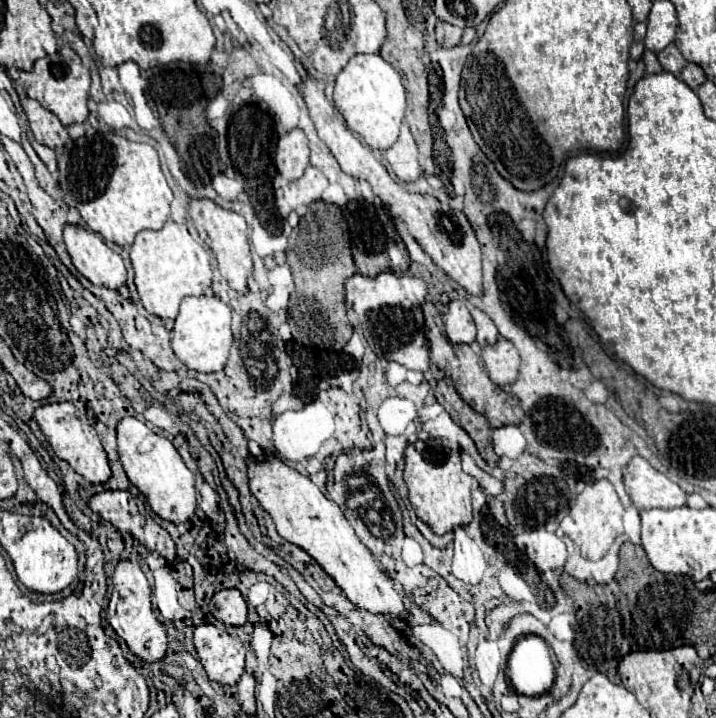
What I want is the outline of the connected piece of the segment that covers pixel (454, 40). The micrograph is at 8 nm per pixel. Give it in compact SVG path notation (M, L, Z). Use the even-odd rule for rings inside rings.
M437 22L435 34L437 34L437 42L443 48L453 48L453 46L457 46L461 42L463 30L457 28L457 26L453 26L453 24L447 24L447 22Z

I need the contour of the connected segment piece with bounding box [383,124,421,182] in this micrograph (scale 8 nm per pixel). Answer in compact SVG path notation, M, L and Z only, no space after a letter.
M403 124L399 140L389 150L385 150L383 156L401 182L415 182L421 178L421 170L417 164L417 144L407 124Z

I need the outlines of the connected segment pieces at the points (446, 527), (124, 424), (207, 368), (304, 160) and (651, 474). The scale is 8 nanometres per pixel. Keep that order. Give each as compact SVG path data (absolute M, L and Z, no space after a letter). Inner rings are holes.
M419 440L407 446L405 462L405 484L419 520L423 520L437 536L453 532L457 526L467 526L471 522L471 488L475 486L475 480L461 470L459 450L437 446L435 440Z
M125 416L117 424L117 452L127 478L147 498L155 514L169 522L185 522L195 514L195 476L183 464L179 452L165 436L155 434L135 416Z
M187 296L181 302L179 316L175 318L175 328L171 332L175 356L195 372L221 372L229 358L229 348L233 344L231 334L231 310L217 296Z
M295 128L279 138L275 154L277 172L287 180L297 180L309 166L309 140L303 130Z
M635 456L627 464L623 472L623 482L637 510L685 506L687 494L675 482L671 482L665 474L657 472L641 456Z

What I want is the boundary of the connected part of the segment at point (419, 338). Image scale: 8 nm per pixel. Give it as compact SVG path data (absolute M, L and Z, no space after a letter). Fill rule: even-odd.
M381 272L375 278L355 274L345 282L345 300L353 306L369 348L383 360L391 360L419 372L429 370L429 346L421 310L427 294L429 284L423 278L409 276L409 272L401 276Z

